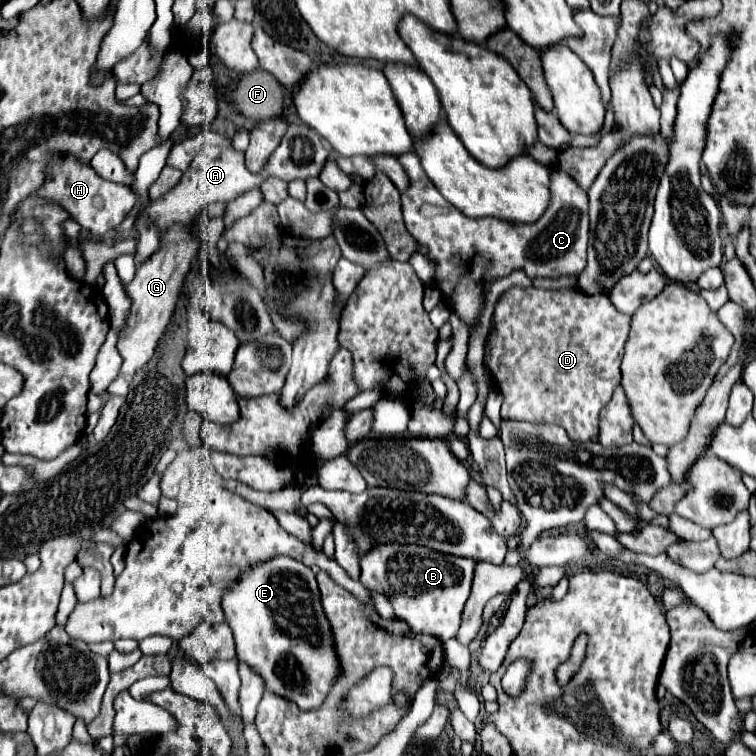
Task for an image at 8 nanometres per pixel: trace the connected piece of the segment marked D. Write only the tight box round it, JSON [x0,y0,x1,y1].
[485,289,629,441]

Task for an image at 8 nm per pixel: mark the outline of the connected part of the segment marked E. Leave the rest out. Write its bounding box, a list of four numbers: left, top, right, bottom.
[221,557,339,709]

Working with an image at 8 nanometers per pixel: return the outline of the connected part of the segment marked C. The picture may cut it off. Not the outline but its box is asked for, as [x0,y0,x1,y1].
[397,151,589,327]

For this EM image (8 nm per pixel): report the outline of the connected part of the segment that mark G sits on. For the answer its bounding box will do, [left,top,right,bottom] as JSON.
[117,225,199,379]

